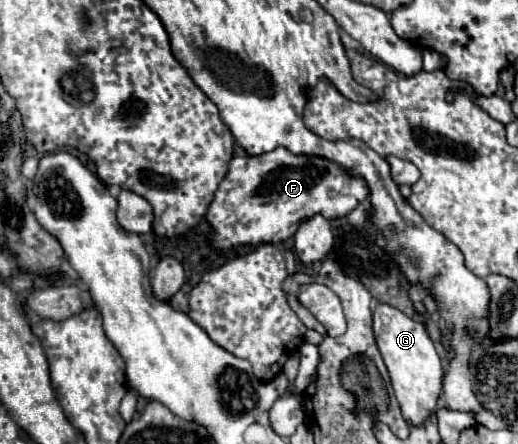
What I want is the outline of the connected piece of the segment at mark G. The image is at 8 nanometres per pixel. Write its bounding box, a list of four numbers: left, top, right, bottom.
[373,302,443,426]

